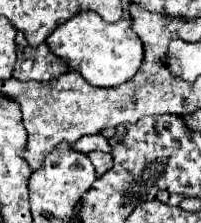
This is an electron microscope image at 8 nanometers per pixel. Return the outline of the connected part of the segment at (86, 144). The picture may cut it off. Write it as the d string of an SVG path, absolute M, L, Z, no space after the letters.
M95 133L95 135L85 135L85 137L81 137L81 139L79 139L73 147L75 147L77 151L81 151L81 153L91 153L91 151L109 153L109 151L111 151L109 141L107 141L101 133Z

